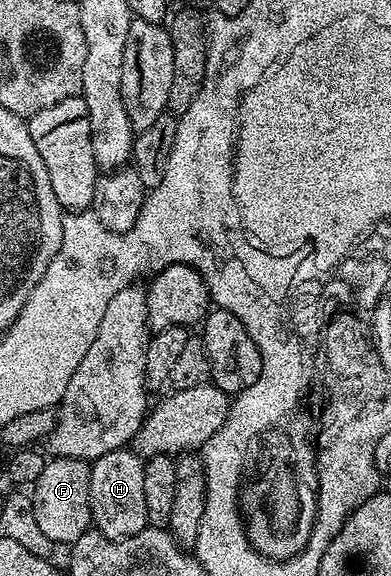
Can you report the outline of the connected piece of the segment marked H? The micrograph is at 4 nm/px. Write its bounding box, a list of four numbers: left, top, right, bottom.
[90,447,148,540]

